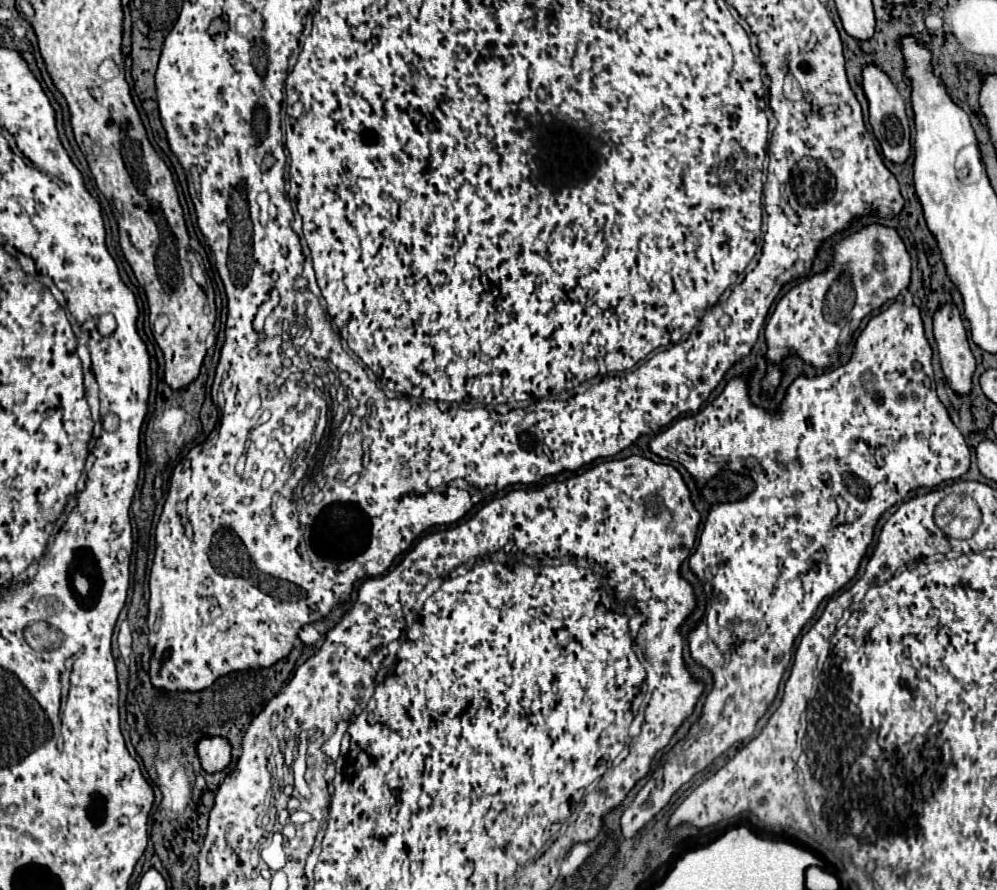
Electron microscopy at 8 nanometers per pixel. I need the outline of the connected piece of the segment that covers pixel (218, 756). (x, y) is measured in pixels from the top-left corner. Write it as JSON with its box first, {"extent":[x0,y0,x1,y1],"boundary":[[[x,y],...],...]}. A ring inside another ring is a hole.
{"extent":[196,737,230,773],"boundary":[[[204,737],[196,745],[200,765],[206,773],[218,773],[230,763],[230,743],[224,737]]]}

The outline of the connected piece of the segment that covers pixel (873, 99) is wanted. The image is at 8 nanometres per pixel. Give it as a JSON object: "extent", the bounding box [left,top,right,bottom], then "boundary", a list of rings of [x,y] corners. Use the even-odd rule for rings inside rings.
{"extent":[862,65,910,163],"boundary":[[[866,65],[864,67],[864,71],[862,71],[862,89],[864,89],[868,105],[870,105],[870,125],[874,129],[876,139],[882,145],[884,157],[894,161],[894,163],[904,163],[910,155],[910,127],[908,127],[906,109],[904,109],[904,99],[900,97],[898,89],[888,79],[888,75],[876,65]]]}

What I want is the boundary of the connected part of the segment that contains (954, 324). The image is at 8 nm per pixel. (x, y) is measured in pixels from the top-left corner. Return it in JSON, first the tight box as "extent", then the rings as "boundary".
{"extent":[934,305,976,393],"boundary":[[[940,305],[934,313],[934,339],[942,371],[956,393],[970,393],[972,375],[976,369],[974,355],[968,345],[968,335],[956,305]]]}

